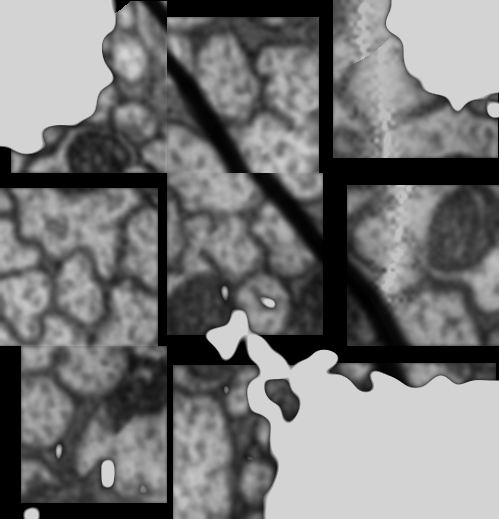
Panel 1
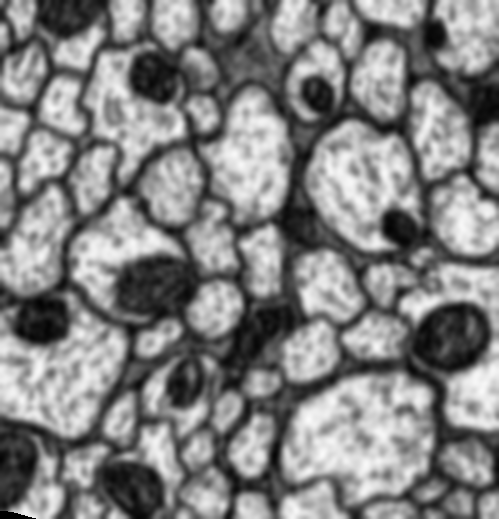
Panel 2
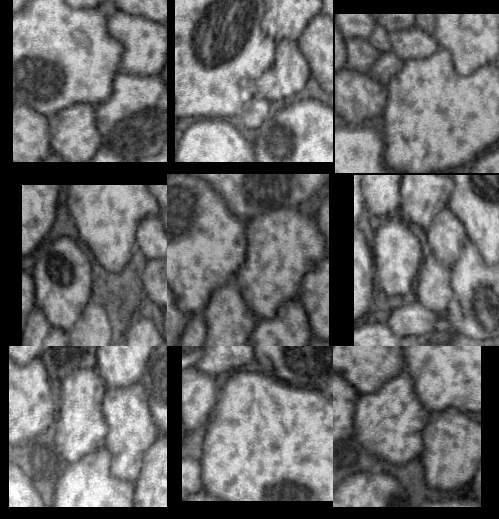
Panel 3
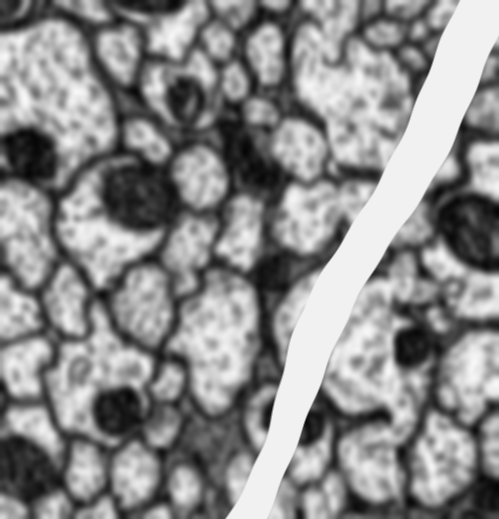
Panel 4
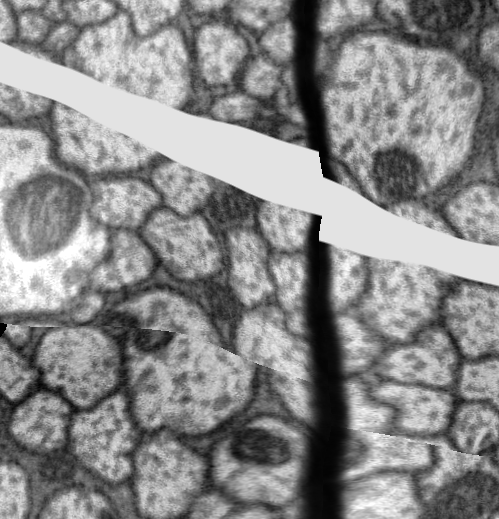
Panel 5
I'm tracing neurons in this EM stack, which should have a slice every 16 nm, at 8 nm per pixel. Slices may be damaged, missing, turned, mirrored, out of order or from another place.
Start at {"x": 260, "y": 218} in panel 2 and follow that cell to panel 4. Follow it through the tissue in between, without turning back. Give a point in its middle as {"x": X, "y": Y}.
{"x": 216, "y": 335}

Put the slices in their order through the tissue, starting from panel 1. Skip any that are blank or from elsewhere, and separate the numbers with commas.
1, 5, 3, 2, 4

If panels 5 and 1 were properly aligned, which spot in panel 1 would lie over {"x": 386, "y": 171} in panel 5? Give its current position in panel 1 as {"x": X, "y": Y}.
{"x": 159, "y": 383}

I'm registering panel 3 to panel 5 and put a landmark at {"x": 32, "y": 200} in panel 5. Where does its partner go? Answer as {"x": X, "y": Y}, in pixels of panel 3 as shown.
{"x": 215, "y": 19}

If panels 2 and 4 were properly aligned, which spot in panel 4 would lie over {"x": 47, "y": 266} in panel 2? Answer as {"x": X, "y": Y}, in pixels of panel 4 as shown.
{"x": 37, "y": 211}

